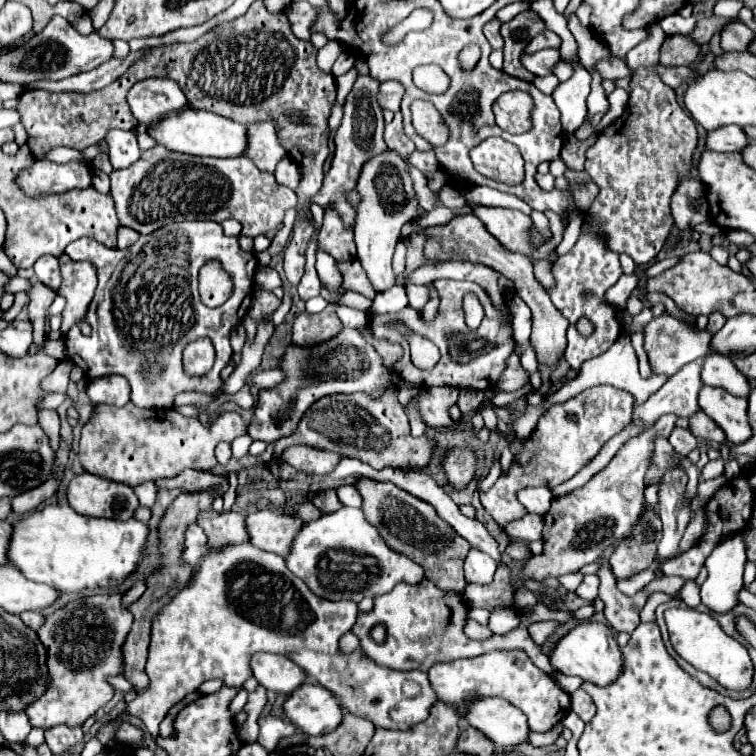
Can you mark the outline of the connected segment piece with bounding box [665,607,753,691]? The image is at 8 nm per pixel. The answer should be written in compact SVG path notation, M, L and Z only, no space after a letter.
M675 607L675 609L665 611L665 623L667 623L667 629L669 629L669 639L671 639L673 649L687 663L691 663L695 669L705 671L717 683L721 683L723 687L733 689L733 691L745 689L751 683L753 665L751 665L747 649L739 641L731 639L721 629L721 625L717 623L717 619L713 615L695 611L695 609Z

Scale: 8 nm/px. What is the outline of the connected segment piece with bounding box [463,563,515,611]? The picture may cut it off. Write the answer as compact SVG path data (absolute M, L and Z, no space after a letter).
M499 563L495 579L489 585L467 585L463 599L473 607L483 607L491 611L497 605L511 607L513 591L515 589L513 589L509 567Z

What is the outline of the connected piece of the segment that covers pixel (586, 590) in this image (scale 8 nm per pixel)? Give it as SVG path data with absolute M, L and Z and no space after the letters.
M585 575L575 593L577 593L577 597L585 599L587 603L591 603L597 597L597 585L599 585L599 581L597 581L595 575Z

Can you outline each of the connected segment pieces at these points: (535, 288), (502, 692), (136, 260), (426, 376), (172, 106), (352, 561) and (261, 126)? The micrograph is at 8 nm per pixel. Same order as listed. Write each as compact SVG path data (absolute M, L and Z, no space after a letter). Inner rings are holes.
M457 215L451 221L447 221L445 225L435 225L435 227L427 227L425 229L427 241L425 241L425 257L429 261L469 261L469 263L479 263L479 265L487 265L493 271L501 273L503 277L511 279L515 285L515 293L529 305L531 313L533 313L533 333L531 333L531 343L533 349L537 353L537 359L549 365L555 365L557 359L563 355L565 345L567 345L567 321L565 317L555 309L555 305L551 303L549 293L539 285L539 281L533 275L533 265L529 261L527 255L523 253L513 253L509 249L505 249L487 229L485 225L481 225L481 221L477 217L469 215Z
M497 651L473 659L443 661L433 665L427 673L437 697L449 705L455 705L461 715L467 701L475 695L495 695L507 699L525 713L529 729L539 733L549 731L569 713L569 695L561 691L545 671L537 669L523 651Z
M185 221L183 233L171 233L169 237L159 239L159 243L153 243L153 233L149 233L149 235L141 235L129 249L109 249L94 239L83 237L71 242L65 249L65 253L73 261L91 261L93 265L97 265L97 271L99 271L99 289L95 291L95 297L89 303L89 309L85 315L85 321L93 329L91 337L83 337L77 325L69 329L69 333L65 335L67 355L79 369L83 369L85 377L93 379L93 377L103 377L103 375L113 375L113 373L125 375L133 391L133 403L137 407L171 407L173 397L181 391L217 395L223 389L221 369L229 363L229 357L233 355L231 345L229 345L229 331L237 323L241 323L249 311L253 273L257 265L255 255L249 255L239 247L239 237L225 235L223 227L215 221ZM211 259L221 261L225 271L233 277L233 295L221 307L215 307L215 309L205 307L197 293L197 273ZM199 337L209 337L213 341L217 357L215 357L213 369L207 375L193 377L193 375L187 375L183 369L181 351L185 343ZM153 359L165 365L165 373L155 383L147 383L139 373L139 365L141 361L153 361Z
M452 279L437 280L436 286L441 296L439 311L435 315L433 321L423 319L423 315L419 311L415 311L411 305L403 307L399 313L393 315L373 315L373 319L369 321L369 333L373 339L387 339L389 343L399 343L403 347L403 357L393 365L393 371L397 375L401 375L403 381L415 385L415 387L455 387L455 389L479 389L485 391L489 387L493 387L499 379L499 375L505 369L505 361L507 357L513 353L513 333L511 333L511 321L507 325L501 325L501 317L497 313L497 309L491 305L487 293L473 283L467 281L453 281ZM467 293L475 293L479 303L483 305L485 317L481 321L481 325L477 329L469 329L465 323L465 313L463 313L463 297ZM389 319L401 319L403 323L409 325L411 331L415 331L417 335L433 341L439 351L441 351L441 359L437 361L437 365L431 371L421 371L417 367L411 365L409 357L405 355L405 341L397 339L395 331L389 331L385 327L385 323Z
M149 77L135 83L127 93L127 103L145 125L159 121L169 111L179 111L187 99L179 84L169 78Z
M341 507L335 513L325 513L317 521L305 523L295 535L285 563L313 593L329 601L351 599L359 603L363 597L389 593L399 581L421 583L423 579L423 569L409 561L409 557L393 553L381 541L377 529L365 521L361 509L351 507Z
M269 121L253 123L247 127L247 157L261 169L261 171L275 171L277 161L287 155L285 149L279 145L275 127Z

